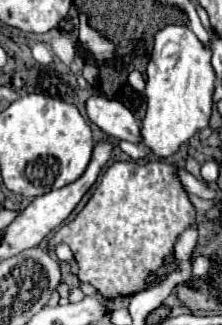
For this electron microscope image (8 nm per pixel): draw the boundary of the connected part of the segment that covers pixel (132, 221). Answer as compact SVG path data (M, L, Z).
M156 159L146 165L138 165L134 161L116 161L106 169L84 209L70 223L58 227L58 231L50 237L48 249L56 249L56 245L66 243L78 261L78 279L82 283L90 283L106 297L136 293L146 289L146 277L164 265L164 259L174 251L176 237L190 223L194 223L194 219L194 205L178 179L178 167L174 163L166 159Z

